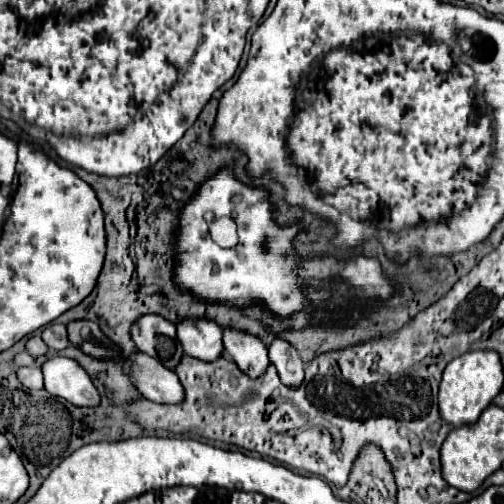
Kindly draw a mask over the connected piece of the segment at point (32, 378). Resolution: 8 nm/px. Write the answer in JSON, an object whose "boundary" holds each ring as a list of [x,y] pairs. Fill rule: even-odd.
{"boundary":[[[37,366],[17,368],[17,378],[27,388],[35,388],[35,390],[43,388],[43,374],[41,374],[41,370]]]}

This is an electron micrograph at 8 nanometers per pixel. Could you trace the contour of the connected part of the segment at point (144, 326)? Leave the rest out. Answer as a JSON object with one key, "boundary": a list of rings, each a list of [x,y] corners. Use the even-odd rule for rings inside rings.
{"boundary":[[[161,314],[139,316],[139,320],[131,324],[131,338],[141,352],[153,356],[171,370],[183,356],[183,348],[175,338],[175,324]]]}

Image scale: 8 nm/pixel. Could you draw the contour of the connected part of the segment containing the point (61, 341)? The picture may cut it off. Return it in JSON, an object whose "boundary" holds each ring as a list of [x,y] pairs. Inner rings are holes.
{"boundary":[[[47,324],[43,334],[41,334],[43,342],[53,348],[53,350],[63,350],[69,346],[69,340],[67,340],[67,330],[63,324]]]}

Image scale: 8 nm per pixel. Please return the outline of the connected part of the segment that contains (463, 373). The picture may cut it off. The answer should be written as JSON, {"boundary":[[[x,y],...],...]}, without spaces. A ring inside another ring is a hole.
{"boundary":[[[473,350],[447,364],[443,370],[443,380],[439,384],[439,414],[445,422],[453,426],[463,426],[477,422],[481,412],[491,404],[491,400],[503,388],[503,368],[497,352]]]}

